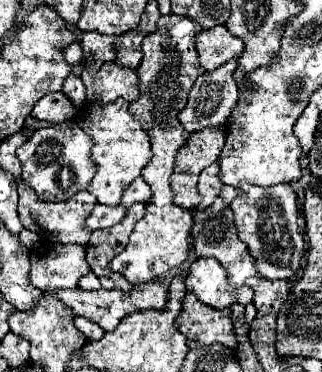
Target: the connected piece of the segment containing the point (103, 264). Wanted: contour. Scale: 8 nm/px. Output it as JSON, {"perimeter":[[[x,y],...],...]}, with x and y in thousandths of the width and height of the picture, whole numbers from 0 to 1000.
{"perimeter":[[[419,546],[398,559],[398,570],[391,570],[391,581],[379,586],[373,602],[348,608],[348,613],[329,613],[329,618],[286,624],[280,656],[267,661],[267,699],[286,720],[286,731],[311,747],[311,763],[323,774],[360,769],[379,785],[404,785],[404,758],[391,747],[379,747],[373,737],[354,737],[335,720],[335,704],[391,667],[398,634],[416,613],[416,597],[429,597],[447,575],[450,546]]]}

